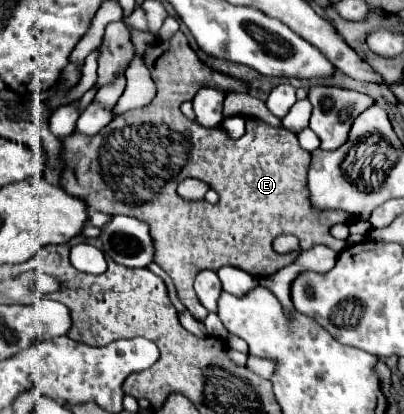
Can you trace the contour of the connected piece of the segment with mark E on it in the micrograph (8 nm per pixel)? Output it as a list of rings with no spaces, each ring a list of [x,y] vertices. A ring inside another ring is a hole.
[[[177,31],[169,41],[157,41],[155,45],[147,47],[143,57],[147,69],[151,71],[151,79],[155,81],[157,95],[143,109],[133,109],[119,115],[115,119],[115,125],[111,121],[95,137],[83,137],[79,133],[65,137],[63,159],[67,163],[67,169],[61,175],[61,185],[69,195],[85,201],[91,211],[101,211],[107,215],[129,215],[145,221],[151,229],[155,263],[173,279],[179,301],[189,309],[193,317],[203,321],[209,311],[199,303],[193,291],[195,275],[201,269],[221,269],[223,265],[231,265],[241,267],[253,277],[273,275],[287,263],[293,263],[293,259],[297,257],[297,251],[285,255],[275,253],[273,241],[279,235],[295,235],[299,243],[335,243],[329,229],[335,223],[349,223],[351,217],[343,211],[325,211],[319,215],[311,211],[311,205],[307,203],[307,169],[311,163],[311,153],[299,147],[295,133],[283,127],[271,127],[259,119],[247,119],[245,135],[239,139],[231,139],[223,131],[223,127],[203,127],[197,121],[189,121],[179,109],[183,101],[193,99],[193,87],[195,93],[205,85],[221,91],[247,91],[247,81],[207,67],[189,47],[189,41],[181,31]],[[187,177],[213,183],[213,189],[219,193],[219,203],[209,205],[207,201],[179,199],[177,185]]]

